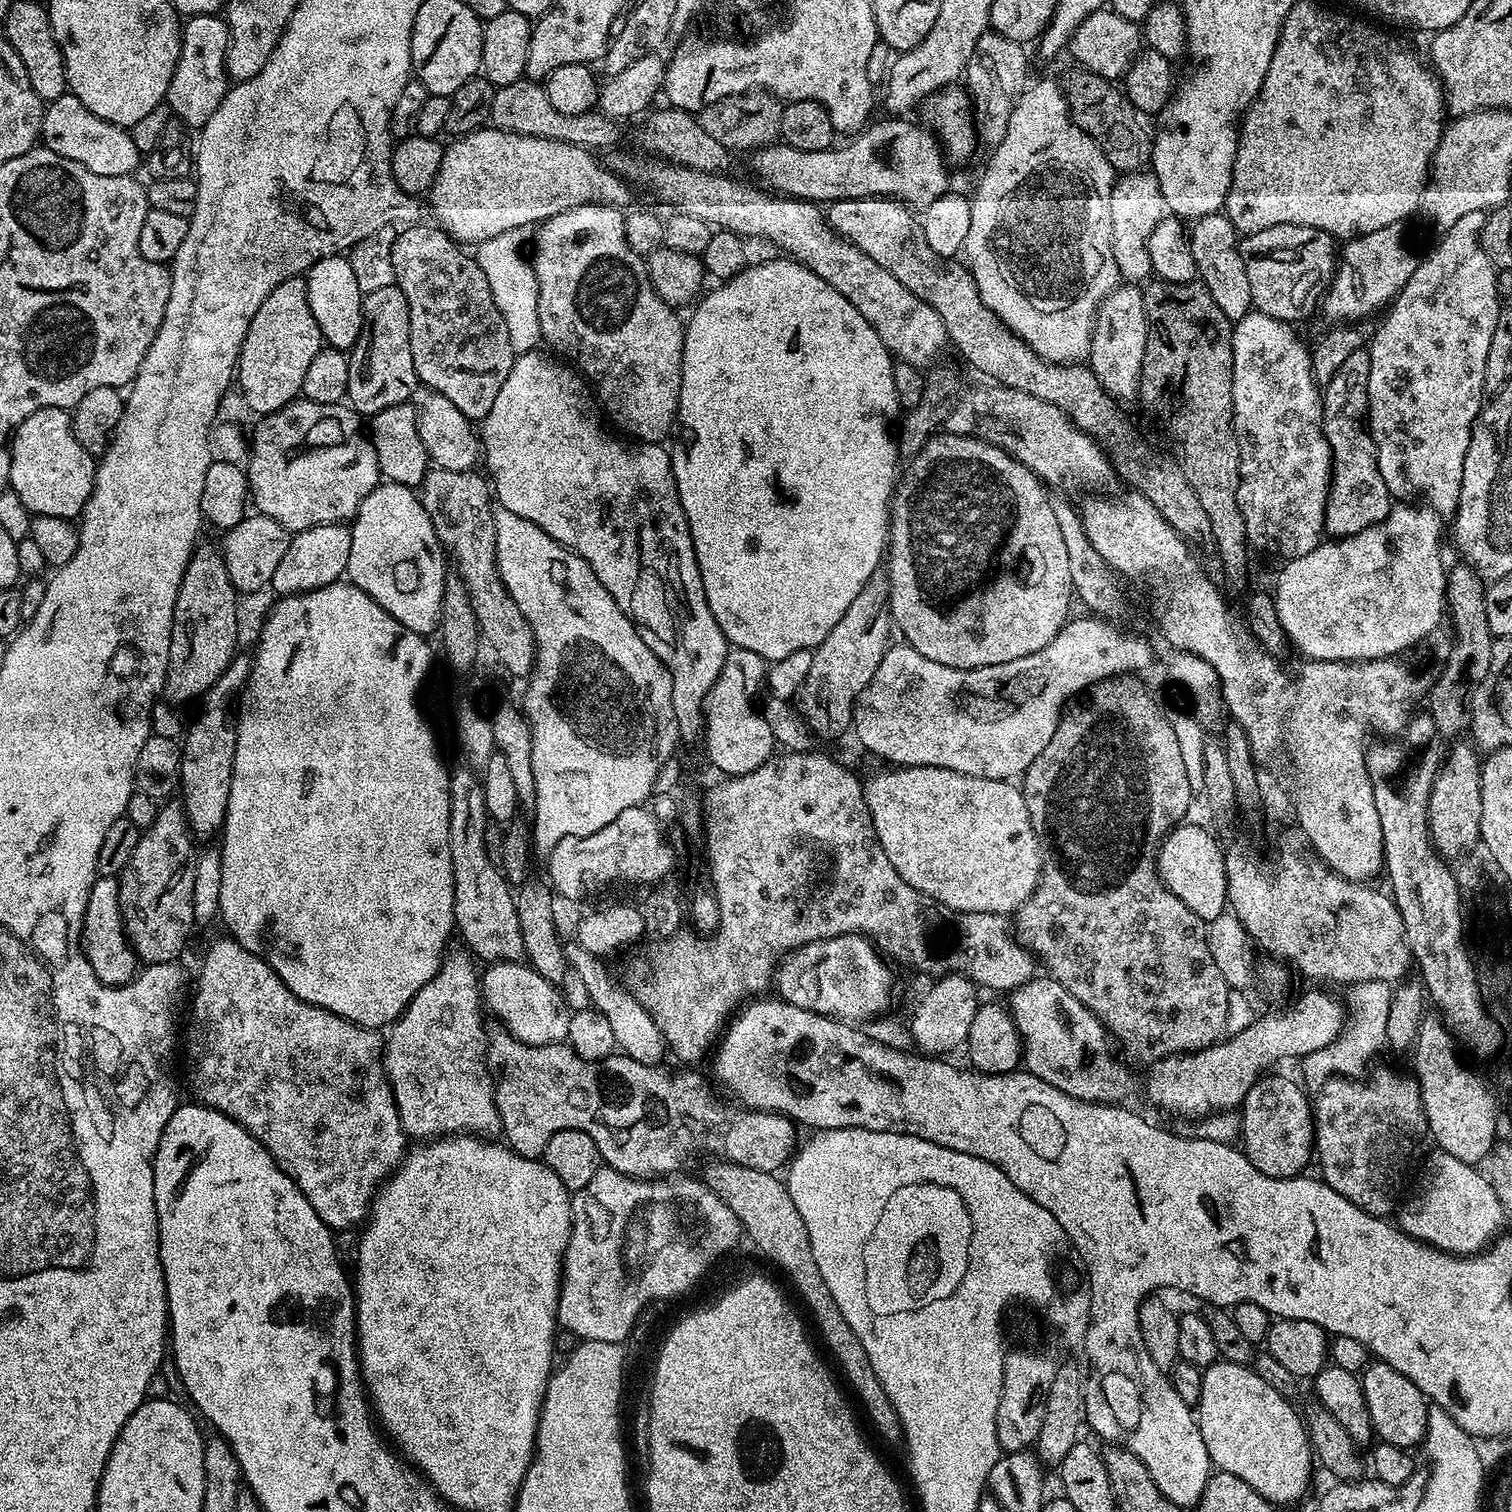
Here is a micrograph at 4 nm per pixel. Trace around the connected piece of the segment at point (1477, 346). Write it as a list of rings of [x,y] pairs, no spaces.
[[[1471,212],[1462,214],[1454,226],[1443,229],[1436,249],[1428,257],[1417,263],[1414,274],[1410,274],[1410,282],[1402,286],[1390,307],[1387,309],[1388,317],[1373,331],[1368,353],[1370,354],[1370,386],[1368,387],[1368,415],[1366,423],[1372,433],[1372,441],[1376,443],[1376,457],[1378,470],[1382,470],[1382,482],[1386,482],[1386,490],[1393,498],[1412,498],[1408,496],[1425,496],[1427,507],[1442,518],[1455,517],[1458,498],[1462,490],[1462,466],[1466,462],[1466,450],[1470,446],[1472,427],[1476,425],[1476,418],[1480,415],[1482,405],[1486,400],[1484,391],[1484,375],[1486,374],[1486,354],[1490,350],[1490,337],[1494,334],[1498,314],[1502,307],[1500,292],[1496,289],[1496,276],[1498,269],[1492,265],[1490,258],[1486,258],[1486,250],[1480,245],[1480,235],[1484,225],[1485,213]]]

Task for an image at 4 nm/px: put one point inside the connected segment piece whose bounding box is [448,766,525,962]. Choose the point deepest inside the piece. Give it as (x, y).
(484, 908)

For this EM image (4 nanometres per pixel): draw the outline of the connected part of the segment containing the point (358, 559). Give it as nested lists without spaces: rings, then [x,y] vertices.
[[[381,482],[362,502],[350,524],[350,562],[347,579],[360,587],[382,610],[389,612],[404,628],[414,630],[420,636],[431,637],[439,629],[442,614],[442,594],[446,575],[446,553],[440,547],[430,514],[426,514],[424,503],[413,489],[404,484]]]

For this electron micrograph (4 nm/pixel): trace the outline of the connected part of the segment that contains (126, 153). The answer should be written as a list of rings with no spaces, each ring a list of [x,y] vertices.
[[[71,94],[47,101],[40,123],[40,140],[43,147],[54,150],[54,154],[62,154],[62,158],[70,158],[70,162],[78,162],[86,166],[86,170],[94,170],[94,174],[130,176],[142,164],[142,153],[134,146],[129,129],[98,118]]]

